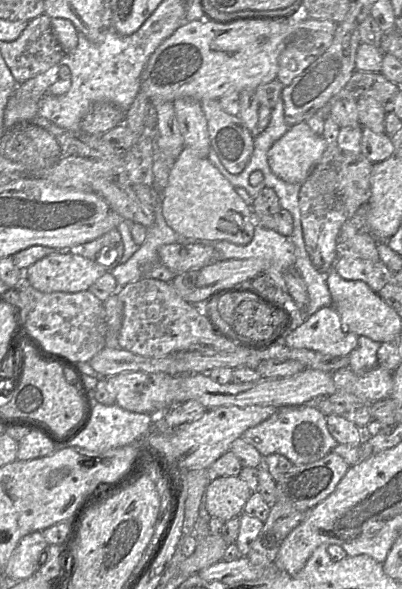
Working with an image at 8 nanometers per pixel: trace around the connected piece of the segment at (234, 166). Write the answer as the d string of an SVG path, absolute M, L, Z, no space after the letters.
M216 99L200 101L208 126L210 148L229 173L240 174L254 150L254 134L243 121L226 113Z

